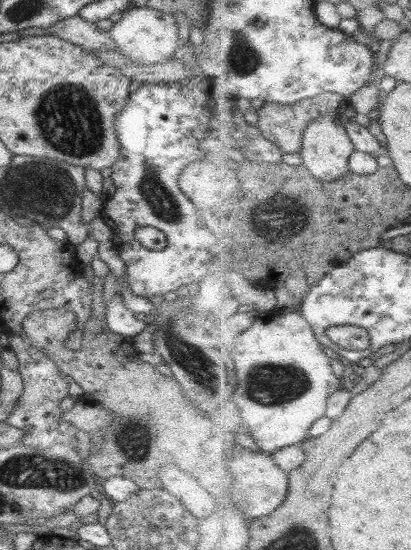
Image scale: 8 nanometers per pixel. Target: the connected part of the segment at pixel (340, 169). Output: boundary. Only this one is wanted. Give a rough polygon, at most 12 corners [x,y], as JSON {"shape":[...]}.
{"shape":[[338,115],[315,118],[303,134],[302,163],[337,181],[356,150]]}

